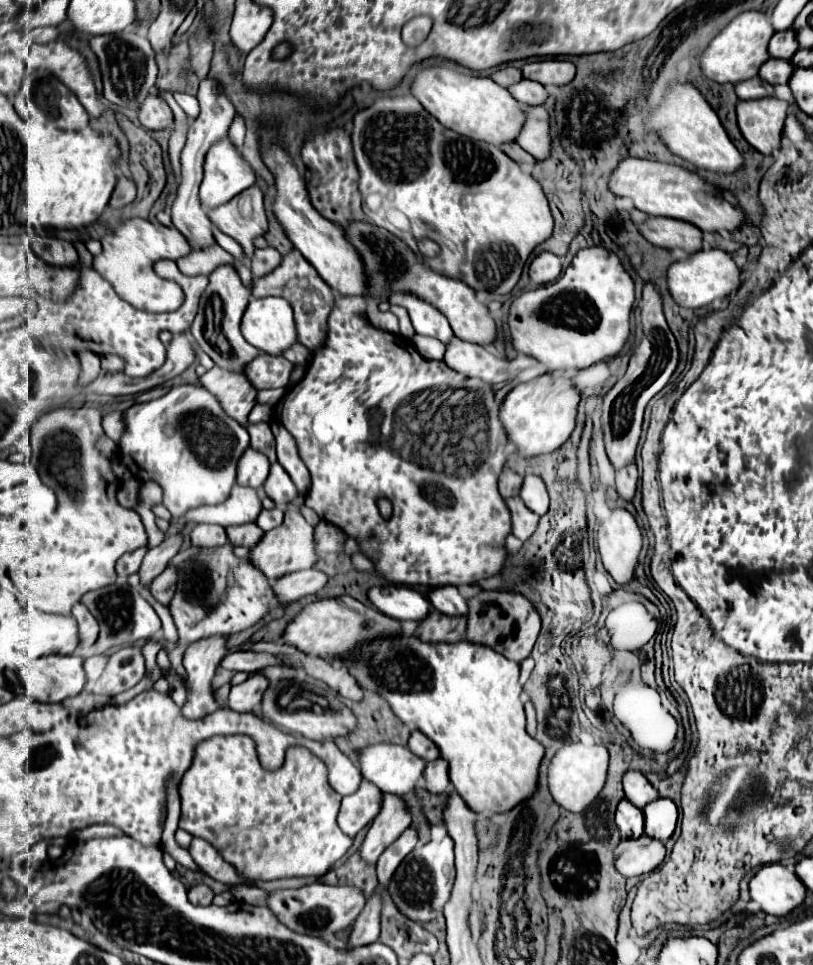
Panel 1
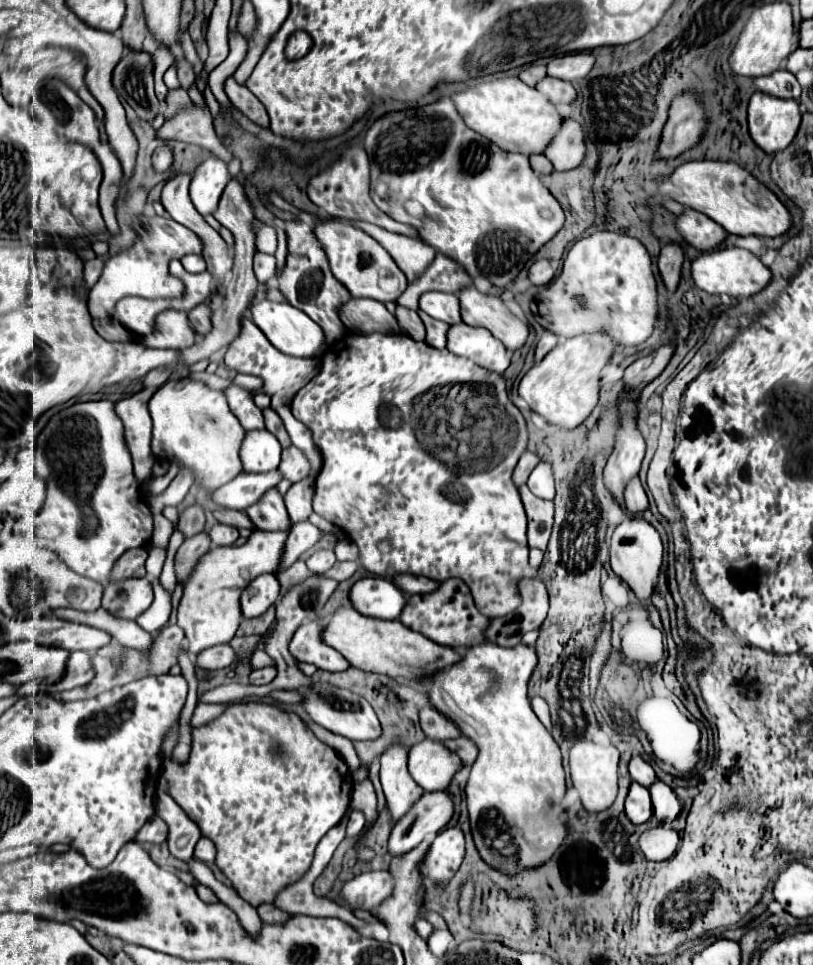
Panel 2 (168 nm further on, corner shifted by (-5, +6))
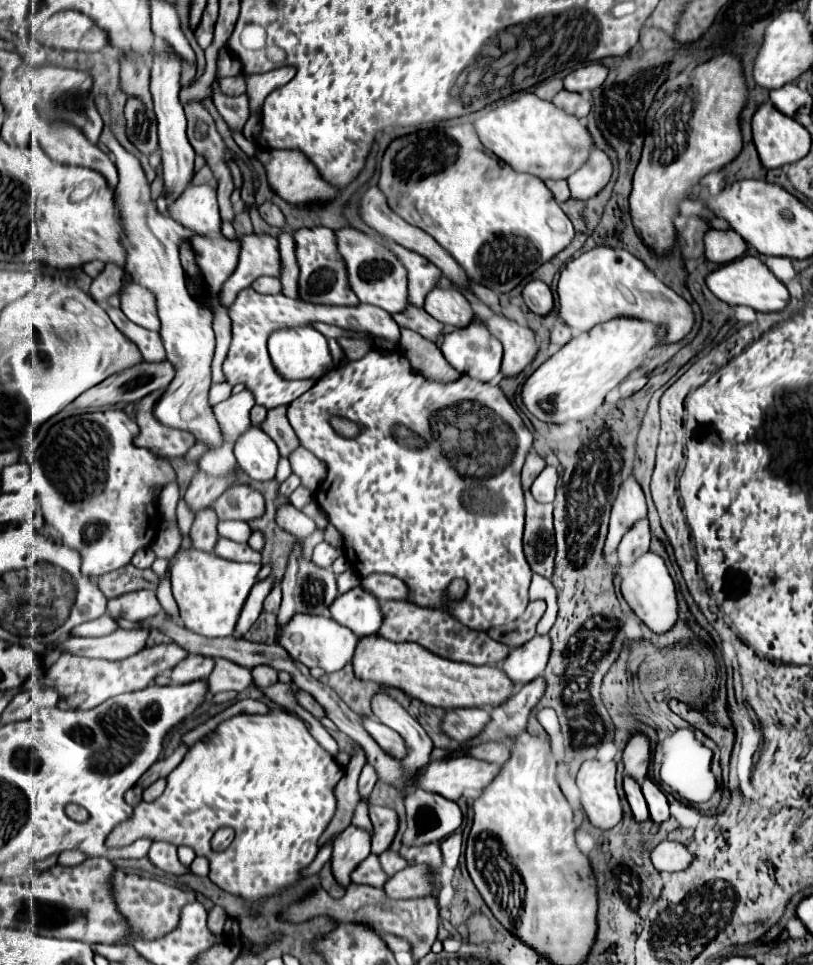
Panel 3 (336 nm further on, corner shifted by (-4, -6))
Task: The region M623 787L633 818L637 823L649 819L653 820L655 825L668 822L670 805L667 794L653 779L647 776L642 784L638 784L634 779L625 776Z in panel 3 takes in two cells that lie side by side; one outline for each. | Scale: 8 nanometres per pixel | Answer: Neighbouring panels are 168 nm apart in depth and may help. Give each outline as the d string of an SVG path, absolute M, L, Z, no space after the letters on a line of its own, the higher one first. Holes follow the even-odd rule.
M625 776L623 780L623 787L625 795L627 796L627 801L631 806L630 809L633 813L634 820L637 823L649 821L649 808L647 806L647 801L645 801L640 784L634 781L634 779Z
M649 776L645 778L645 781L640 786L645 801L647 801L650 819L654 821L655 825L668 822L670 818L670 805L667 794Z

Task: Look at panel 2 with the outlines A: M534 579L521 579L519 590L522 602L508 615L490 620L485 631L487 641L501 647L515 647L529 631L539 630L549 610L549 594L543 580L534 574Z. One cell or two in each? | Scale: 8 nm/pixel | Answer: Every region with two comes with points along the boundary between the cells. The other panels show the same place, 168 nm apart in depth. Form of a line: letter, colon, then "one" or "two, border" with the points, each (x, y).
A: one

